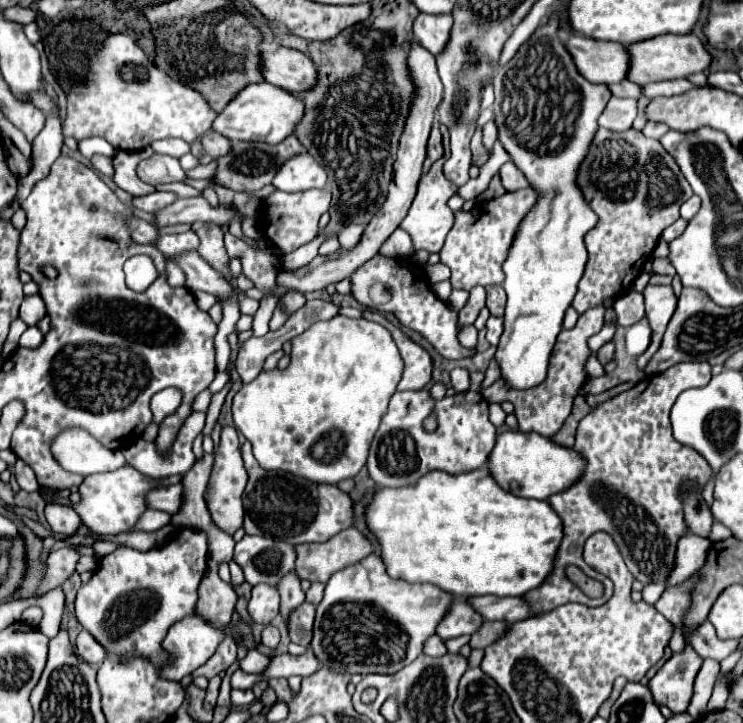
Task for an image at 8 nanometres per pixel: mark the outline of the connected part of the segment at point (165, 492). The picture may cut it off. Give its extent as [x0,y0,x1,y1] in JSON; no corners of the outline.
[148,485,184,515]

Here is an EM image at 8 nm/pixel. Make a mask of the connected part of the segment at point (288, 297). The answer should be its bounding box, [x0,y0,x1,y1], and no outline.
[280,291,306,315]

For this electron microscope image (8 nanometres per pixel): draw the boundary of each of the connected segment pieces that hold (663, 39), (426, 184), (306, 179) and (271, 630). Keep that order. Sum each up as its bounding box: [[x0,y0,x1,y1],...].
[[628,33,712,85],[400,157,456,253],[272,153,328,193],[262,625,280,649]]

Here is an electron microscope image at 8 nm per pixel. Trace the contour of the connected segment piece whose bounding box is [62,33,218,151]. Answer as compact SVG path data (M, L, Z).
M118 33L110 35L100 49L92 51L86 81L70 89L68 115L62 131L64 137L74 137L76 141L98 135L116 151L140 151L168 137L194 143L212 127L216 115L198 91L164 75L154 61L148 61L146 53L130 35Z

